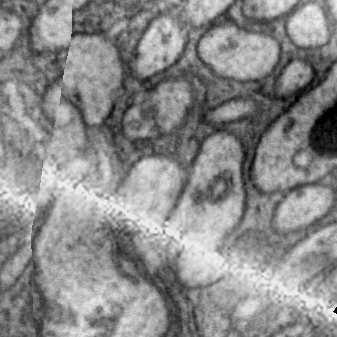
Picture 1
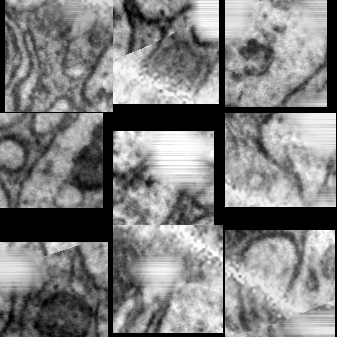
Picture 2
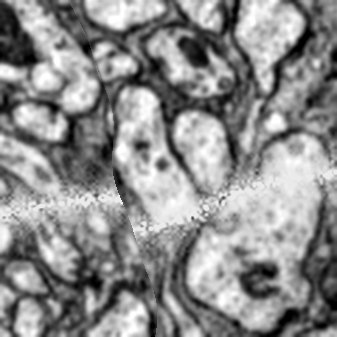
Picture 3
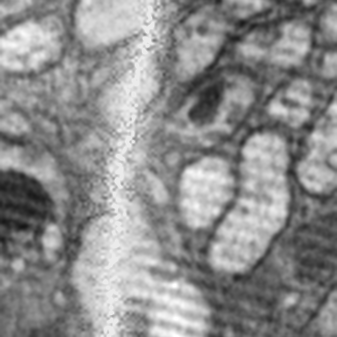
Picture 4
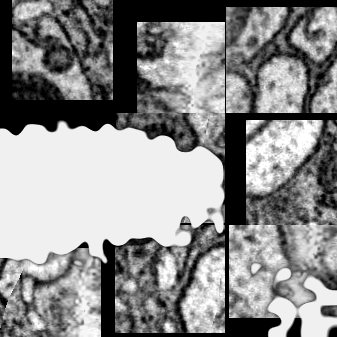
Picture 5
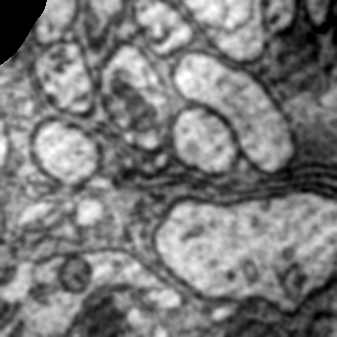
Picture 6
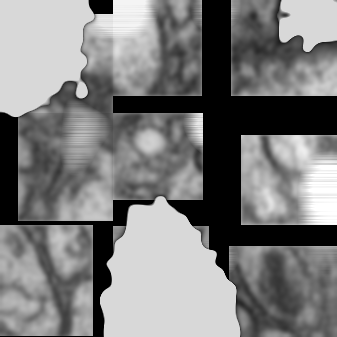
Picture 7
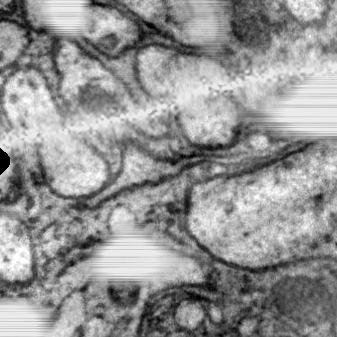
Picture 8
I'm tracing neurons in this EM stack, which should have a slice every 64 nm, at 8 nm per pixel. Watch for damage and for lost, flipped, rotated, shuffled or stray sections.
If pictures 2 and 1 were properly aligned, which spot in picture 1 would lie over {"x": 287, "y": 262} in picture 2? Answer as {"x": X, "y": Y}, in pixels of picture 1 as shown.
{"x": 176, "y": 182}

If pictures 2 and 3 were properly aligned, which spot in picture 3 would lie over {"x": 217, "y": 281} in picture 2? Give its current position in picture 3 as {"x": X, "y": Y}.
{"x": 286, "y": 154}

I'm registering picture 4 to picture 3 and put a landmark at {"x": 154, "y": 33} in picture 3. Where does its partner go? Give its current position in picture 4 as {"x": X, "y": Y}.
{"x": 242, "y": 82}

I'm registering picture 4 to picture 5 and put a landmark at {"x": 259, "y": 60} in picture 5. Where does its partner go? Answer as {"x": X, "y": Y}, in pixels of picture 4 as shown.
{"x": 242, "y": 135}

